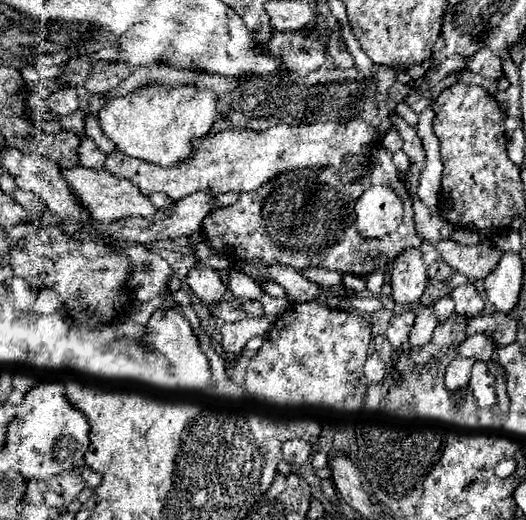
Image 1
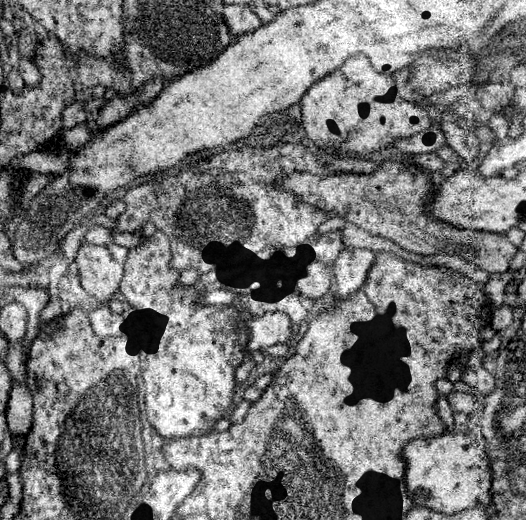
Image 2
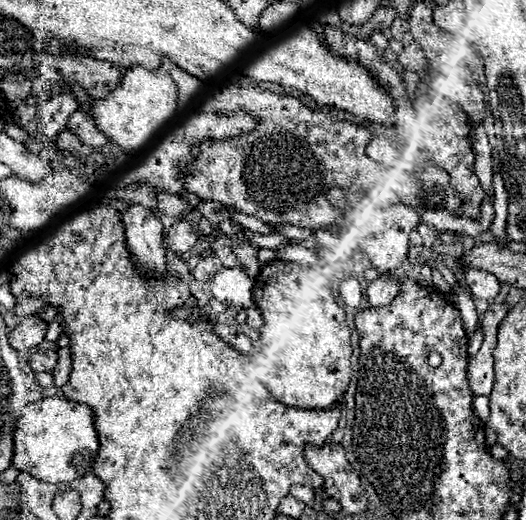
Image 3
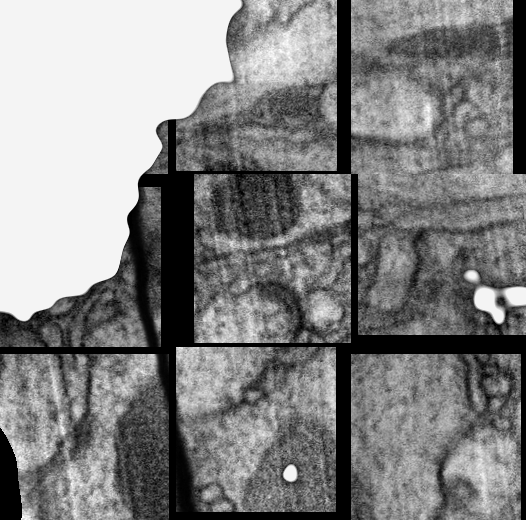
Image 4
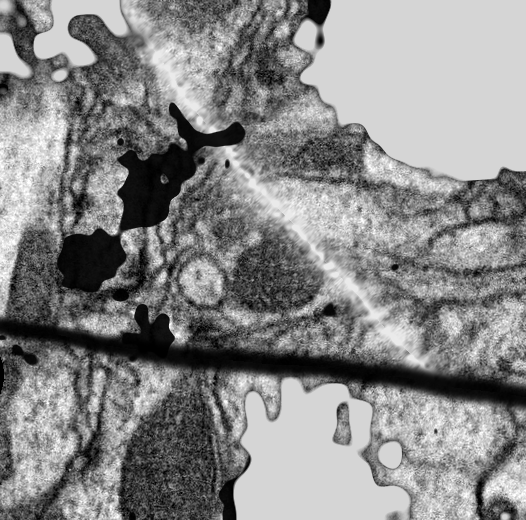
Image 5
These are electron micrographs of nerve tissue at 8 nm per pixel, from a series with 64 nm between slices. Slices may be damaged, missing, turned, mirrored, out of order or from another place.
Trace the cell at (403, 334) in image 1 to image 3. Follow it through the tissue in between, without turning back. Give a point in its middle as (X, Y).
(380, 292)

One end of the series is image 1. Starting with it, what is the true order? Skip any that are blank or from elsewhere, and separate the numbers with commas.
1, 5, 4, 3, 2

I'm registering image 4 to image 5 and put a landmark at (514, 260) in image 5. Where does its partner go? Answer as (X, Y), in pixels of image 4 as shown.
(502, 190)

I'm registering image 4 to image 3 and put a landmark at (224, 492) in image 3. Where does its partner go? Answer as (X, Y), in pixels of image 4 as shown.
(287, 491)

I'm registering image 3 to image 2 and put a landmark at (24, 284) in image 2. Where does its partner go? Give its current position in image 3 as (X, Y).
(467, 249)

